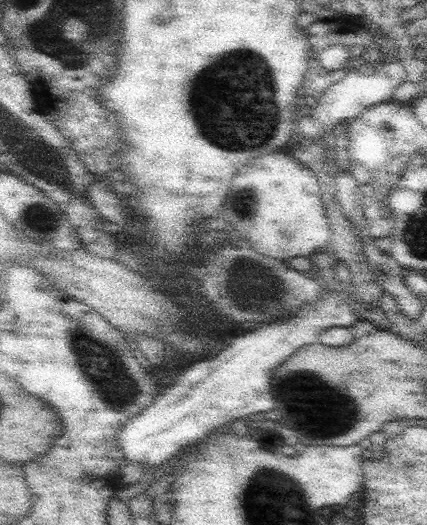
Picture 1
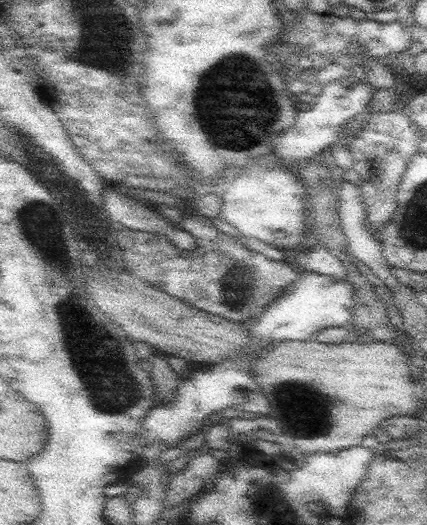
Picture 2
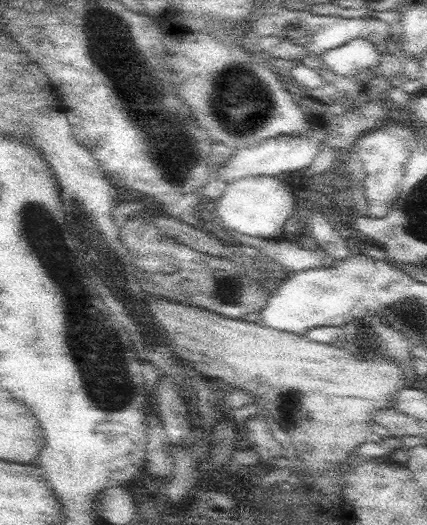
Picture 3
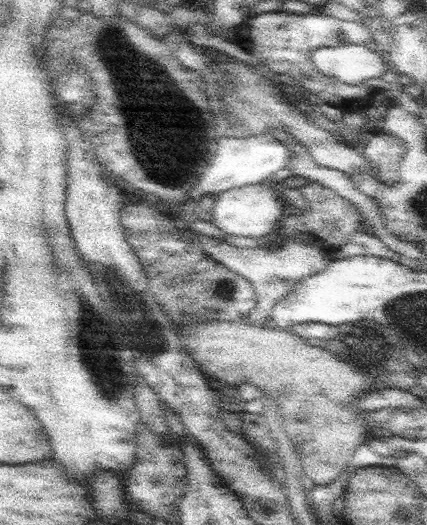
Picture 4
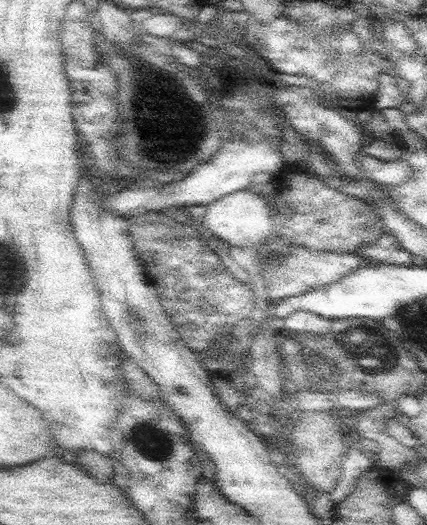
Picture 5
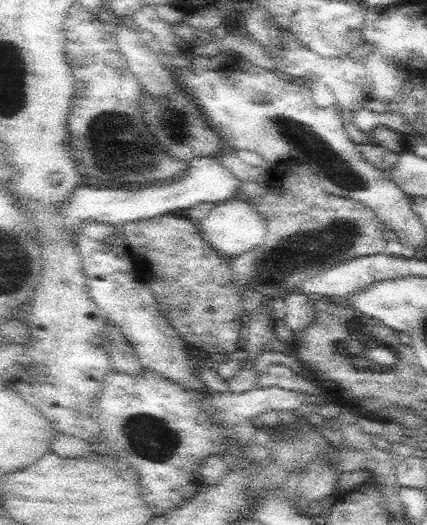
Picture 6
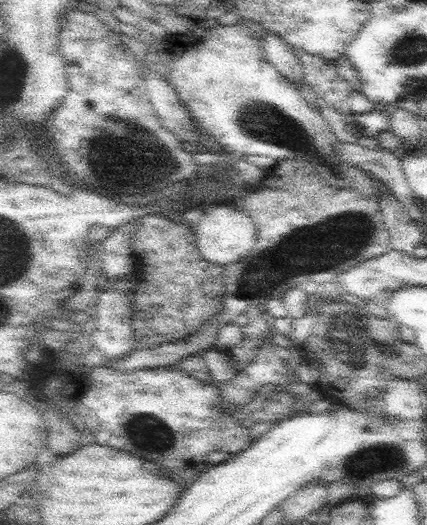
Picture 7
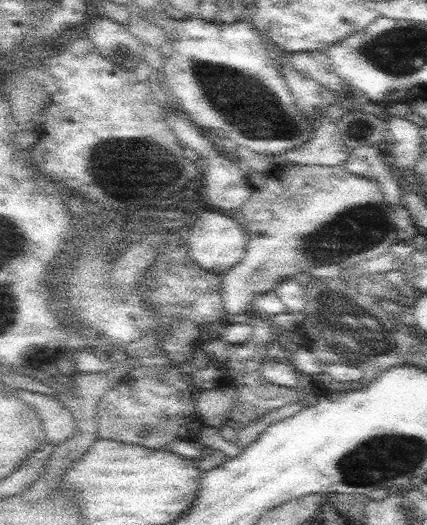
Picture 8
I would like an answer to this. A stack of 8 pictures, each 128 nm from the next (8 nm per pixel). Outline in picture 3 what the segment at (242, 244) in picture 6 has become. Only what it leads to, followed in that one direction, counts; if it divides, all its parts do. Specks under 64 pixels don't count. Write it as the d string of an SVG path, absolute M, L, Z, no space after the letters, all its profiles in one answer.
M258 176L236 180L227 184L224 194L216 201L214 208L218 221L236 238L278 238L284 232L286 220L296 215L296 198L288 182L280 176Z

